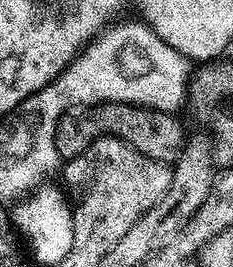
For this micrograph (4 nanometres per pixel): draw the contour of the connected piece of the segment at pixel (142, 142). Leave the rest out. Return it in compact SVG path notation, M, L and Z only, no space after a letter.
M97 103L93 107L73 109L62 115L57 123L55 149L62 160L68 161L79 157L79 153L83 153L83 149L87 149L87 145L96 139L111 135L143 153L143 157L151 157L169 165L181 154L187 143L185 131L177 118L176 114L156 111L150 107L136 107L133 103Z

